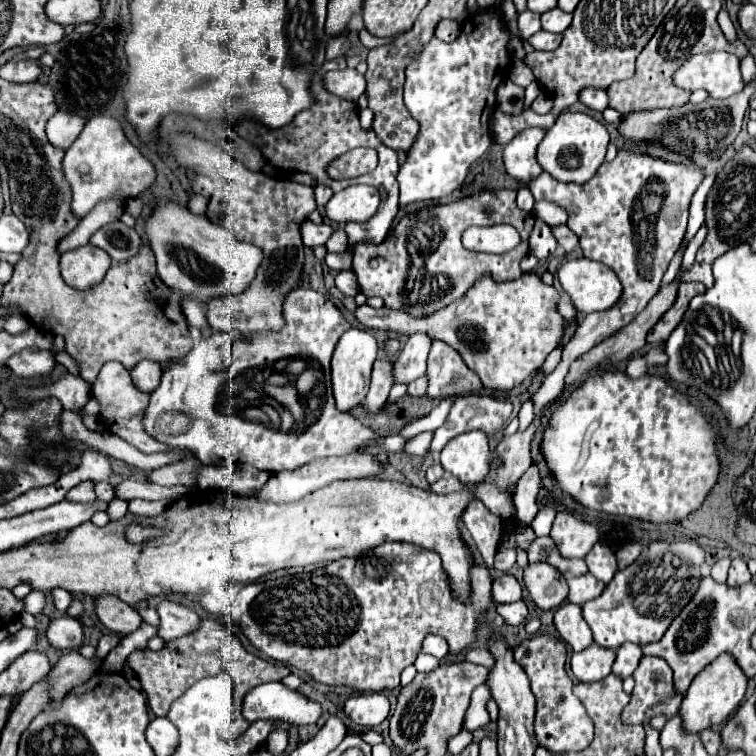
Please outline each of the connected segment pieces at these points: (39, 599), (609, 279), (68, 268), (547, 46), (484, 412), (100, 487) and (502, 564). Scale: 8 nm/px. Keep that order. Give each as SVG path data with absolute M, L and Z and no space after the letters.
M32 590L22 602L24 602L24 606L26 606L26 612L30 612L30 614L40 614L42 608L44 608L44 592Z
M576 258L564 262L558 270L558 280L580 314L606 310L614 306L622 294L618 276L596 260Z
M92 244L64 252L60 256L60 272L68 286L86 290L98 284L110 268L110 256Z
M540 30L534 36L530 36L528 42L534 46L534 50L556 50L562 42L562 34L552 34L552 32Z
M474 394L456 398L448 420L434 432L430 450L442 450L452 438L470 430L482 430L488 438L500 434L512 416L514 406L510 402L498 402L490 396Z
M94 482L94 484L96 484L96 486L94 486L94 490L96 490L98 500L102 500L102 502L110 504L110 502L114 500L114 488L112 488L108 482Z
M500 548L496 554L494 568L500 572L508 572L516 564L516 548Z

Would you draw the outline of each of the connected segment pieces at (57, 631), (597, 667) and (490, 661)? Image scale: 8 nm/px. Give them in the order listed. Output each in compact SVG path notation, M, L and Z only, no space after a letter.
M60 616L50 622L46 636L50 644L58 650L76 650L84 642L84 628L80 620L70 616Z
M590 644L582 652L572 654L572 672L580 682L598 682L606 678L612 670L616 652L610 648L602 648L598 644Z
M470 648L468 654L466 654L466 660L468 660L468 662L482 664L482 666L486 666L488 670L492 670L494 664L496 664L496 658L494 658L488 650L482 650L482 648Z

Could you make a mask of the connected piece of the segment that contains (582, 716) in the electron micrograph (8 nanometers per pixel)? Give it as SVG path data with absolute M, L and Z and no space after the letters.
M536 634L520 644L520 648L514 652L514 660L524 668L528 674L528 680L532 684L532 692L536 696L536 722L534 730L538 736L540 746L552 750L552 752L579 752L586 749L592 742L592 720L588 718L582 702L574 696L573 682L568 678L564 664L566 664L566 646L562 640L558 640L552 634Z

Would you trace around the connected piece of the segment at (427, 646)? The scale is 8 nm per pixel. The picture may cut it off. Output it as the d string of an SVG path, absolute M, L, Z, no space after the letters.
M428 636L424 642L422 642L422 650L420 650L422 654L432 654L432 656L436 656L438 660L442 660L444 656L446 656L446 652L448 652L448 644L446 644L446 640L444 638L440 638L440 636Z

